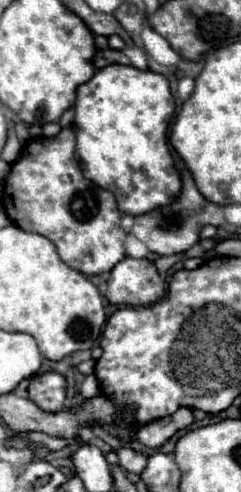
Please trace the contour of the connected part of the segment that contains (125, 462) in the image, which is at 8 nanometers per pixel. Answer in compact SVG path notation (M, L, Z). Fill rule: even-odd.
M130 447L118 449L116 455L118 455L118 459L120 459L120 467L126 469L126 471L130 471L130 473L138 473L138 475L140 475L140 473L144 471L144 467L146 467L146 457L140 455L140 453L136 453L136 451L130 449Z

